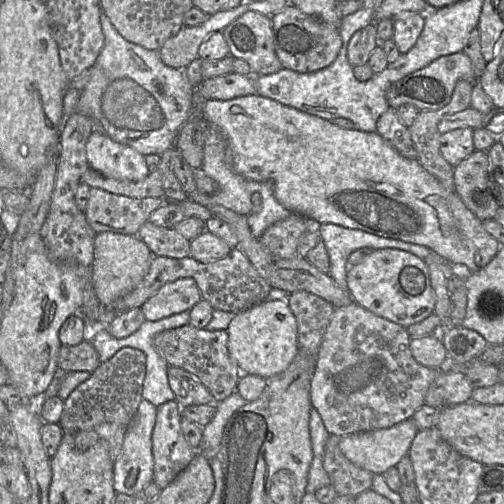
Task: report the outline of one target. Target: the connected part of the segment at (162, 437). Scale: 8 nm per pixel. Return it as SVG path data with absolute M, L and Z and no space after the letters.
M175 401L157 407L152 432L153 481L162 490L183 471L196 455L181 430L181 406Z

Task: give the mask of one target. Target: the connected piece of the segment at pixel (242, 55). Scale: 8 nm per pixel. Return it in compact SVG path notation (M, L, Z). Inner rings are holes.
M248 11L222 30L229 54L246 61L253 76L272 74L283 68L275 52L270 17Z

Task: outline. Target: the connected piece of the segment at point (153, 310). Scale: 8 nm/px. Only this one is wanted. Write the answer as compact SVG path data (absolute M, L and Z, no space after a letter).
M180 278L162 286L140 309L146 320L158 321L191 310L201 299L195 280Z

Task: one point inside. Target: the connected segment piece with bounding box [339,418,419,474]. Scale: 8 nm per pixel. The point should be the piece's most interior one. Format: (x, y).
(376, 451)

